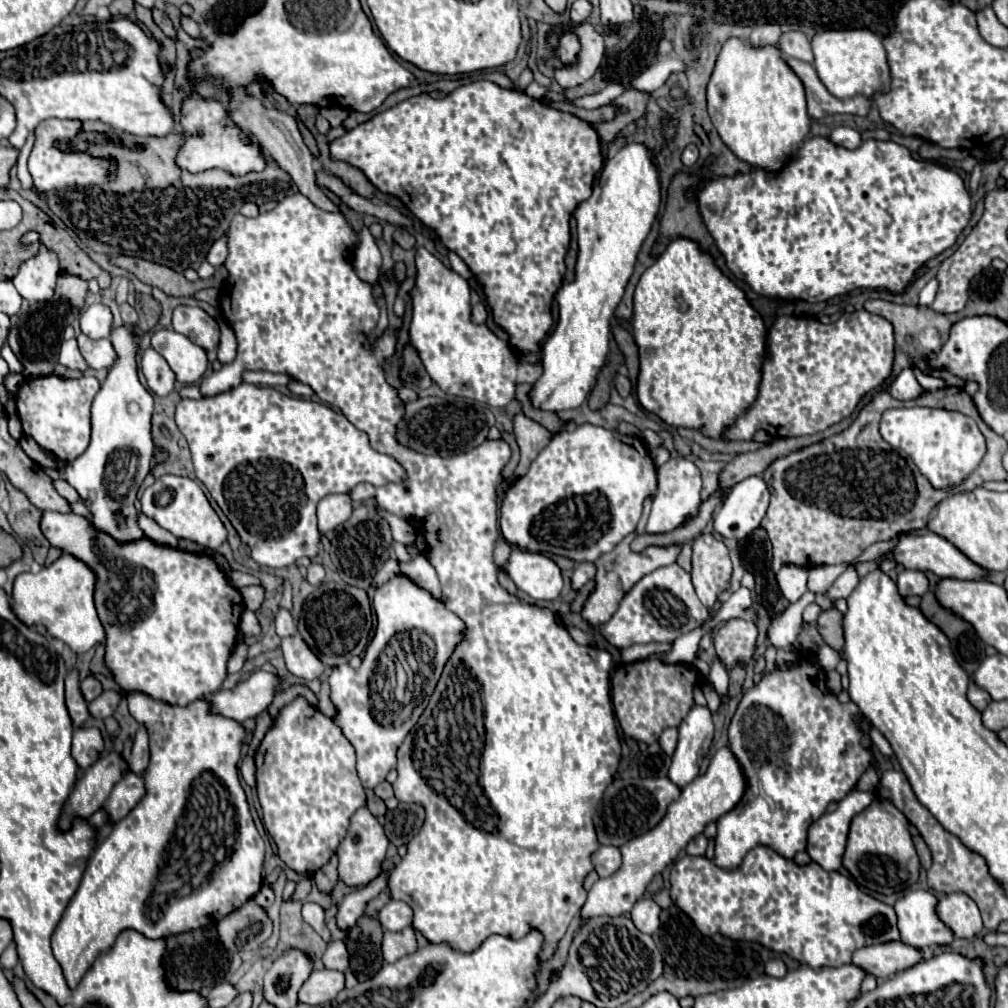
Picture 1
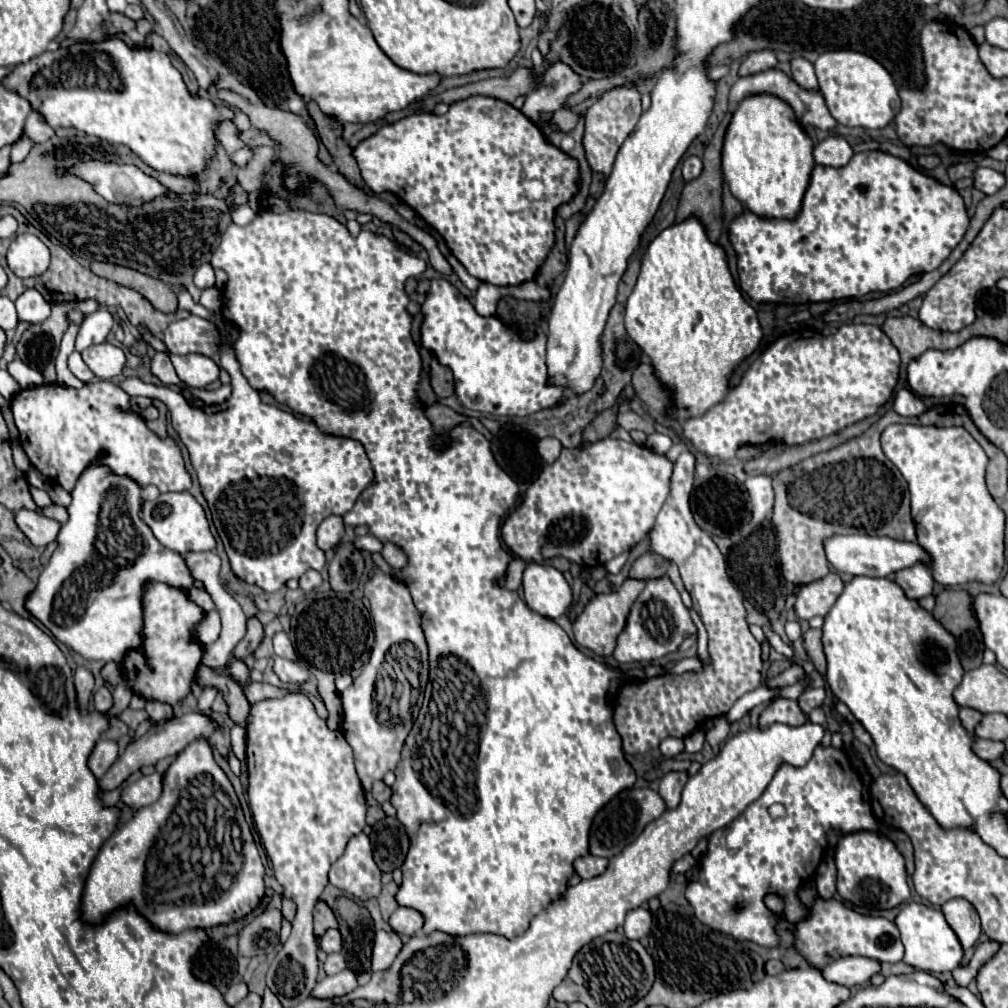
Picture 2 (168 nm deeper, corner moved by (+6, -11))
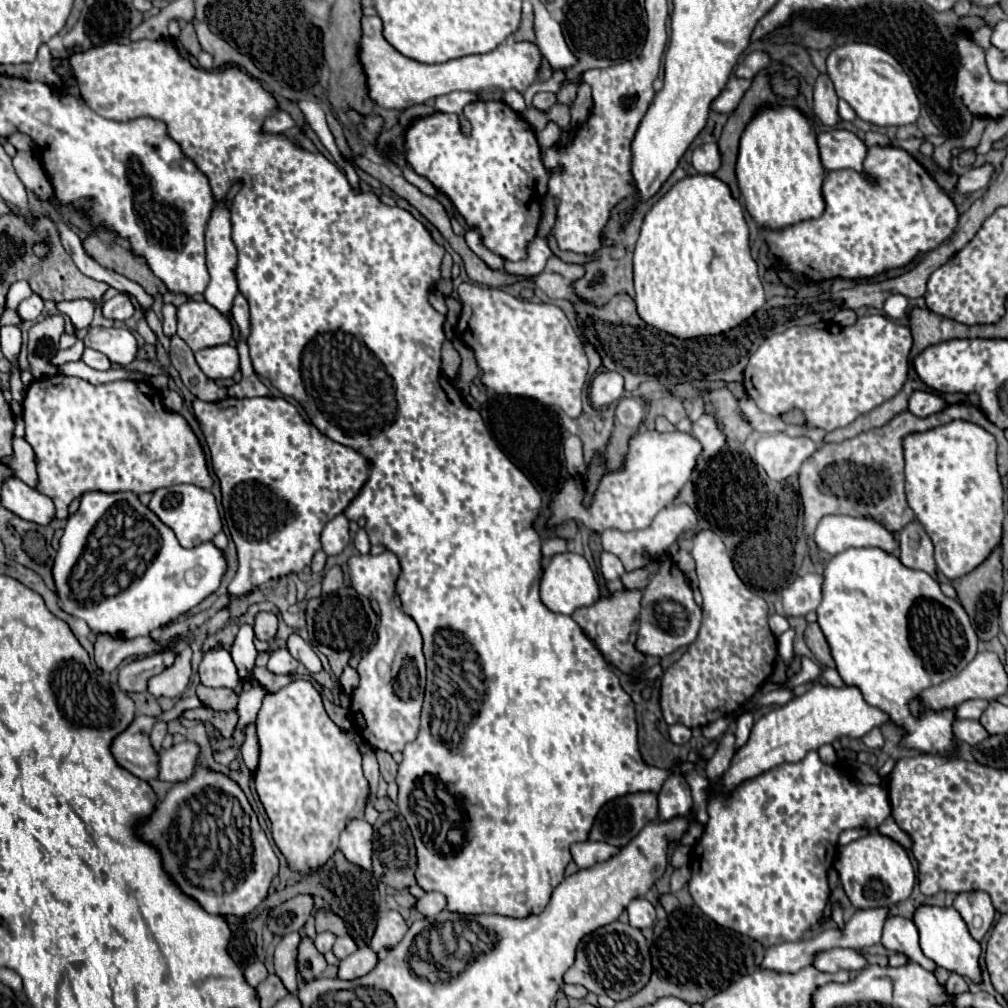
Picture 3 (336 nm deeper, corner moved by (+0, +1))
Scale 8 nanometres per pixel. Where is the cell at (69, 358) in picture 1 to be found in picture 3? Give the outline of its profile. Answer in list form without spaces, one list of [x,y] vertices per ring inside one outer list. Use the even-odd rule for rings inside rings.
[[[92,348],[84,350],[82,362],[86,362],[90,368],[96,368],[96,370],[110,370],[112,368],[112,362],[104,354],[100,354],[100,352],[92,350]]]

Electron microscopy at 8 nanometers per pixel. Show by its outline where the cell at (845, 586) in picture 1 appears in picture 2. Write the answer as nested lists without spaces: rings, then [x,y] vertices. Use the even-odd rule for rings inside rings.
[[[830,572],[826,578],[810,582],[806,586],[800,586],[796,598],[796,614],[806,620],[810,620],[812,616],[826,616],[826,612],[830,612],[830,608],[834,606],[834,600],[838,600],[838,592],[842,592],[842,588],[844,582],[836,572]]]

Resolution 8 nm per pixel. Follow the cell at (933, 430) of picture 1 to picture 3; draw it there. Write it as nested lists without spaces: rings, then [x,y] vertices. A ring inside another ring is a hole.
[[[954,420],[928,432],[904,438],[906,458],[906,500],[914,510],[918,522],[926,528],[934,542],[936,568],[948,578],[960,578],[980,566],[1002,538],[1004,520],[1004,488],[996,470],[996,440],[992,434],[972,422]]]

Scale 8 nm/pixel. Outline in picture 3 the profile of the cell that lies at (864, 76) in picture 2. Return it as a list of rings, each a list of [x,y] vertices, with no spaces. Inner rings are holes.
[[[852,42],[832,50],[828,56],[828,76],[834,82],[838,98],[846,100],[858,114],[858,118],[876,126],[908,126],[920,116],[920,100],[914,86],[900,66],[900,62],[878,46]],[[844,64],[848,66],[844,68]]]

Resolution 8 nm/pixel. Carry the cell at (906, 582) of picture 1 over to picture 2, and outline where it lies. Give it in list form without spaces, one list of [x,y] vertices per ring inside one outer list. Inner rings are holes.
[[[914,564],[912,568],[904,568],[896,574],[896,584],[904,590],[906,598],[918,600],[932,594],[934,578],[924,564]]]

